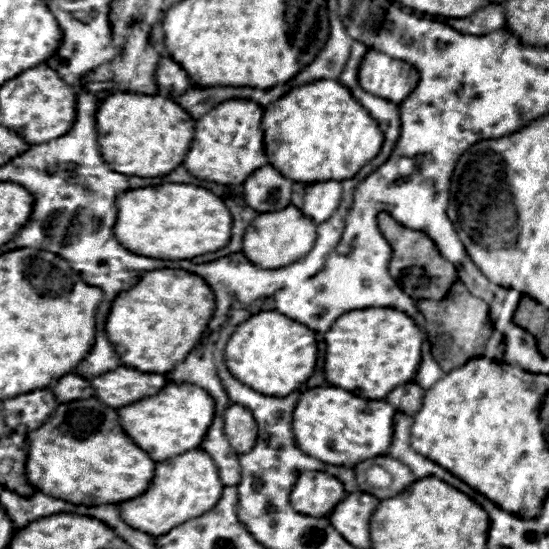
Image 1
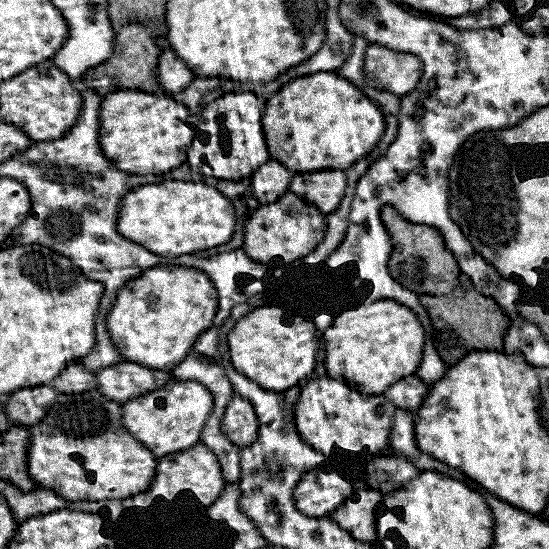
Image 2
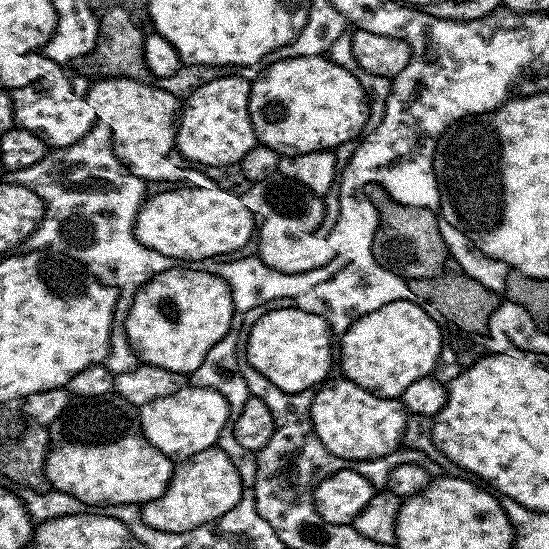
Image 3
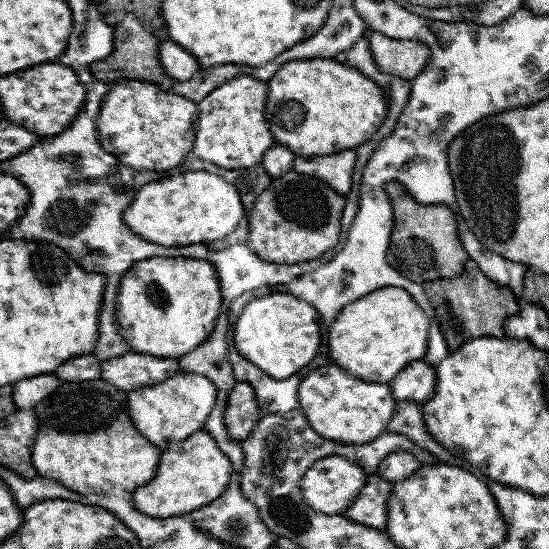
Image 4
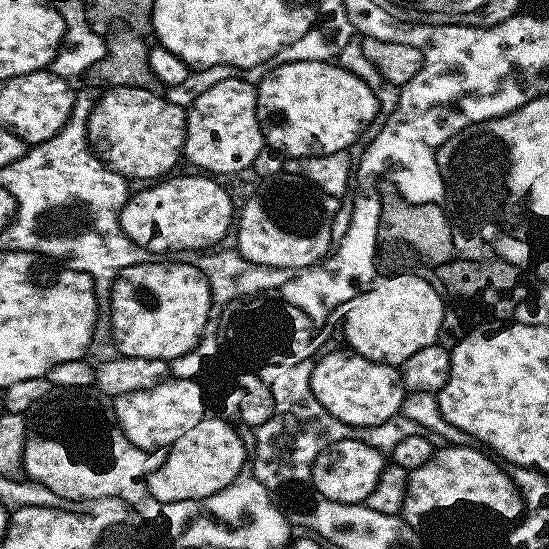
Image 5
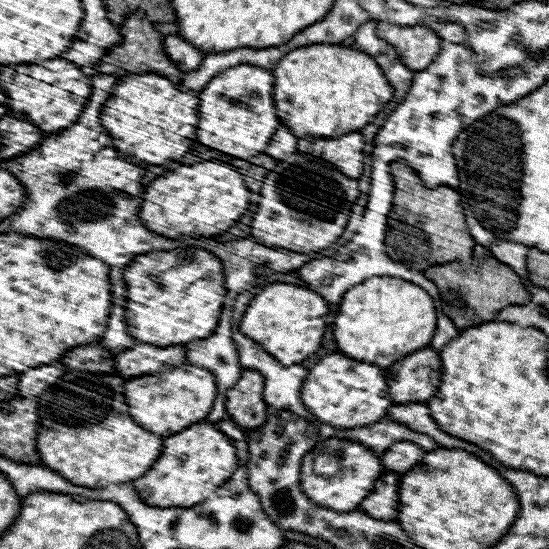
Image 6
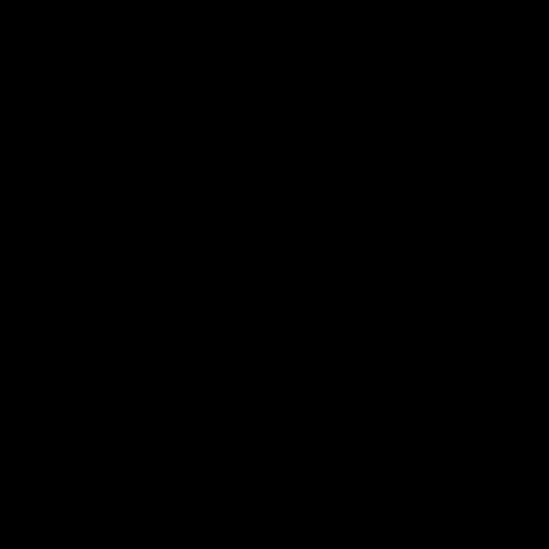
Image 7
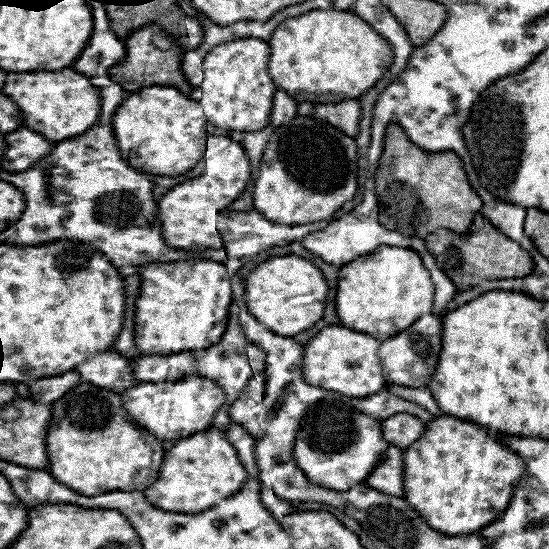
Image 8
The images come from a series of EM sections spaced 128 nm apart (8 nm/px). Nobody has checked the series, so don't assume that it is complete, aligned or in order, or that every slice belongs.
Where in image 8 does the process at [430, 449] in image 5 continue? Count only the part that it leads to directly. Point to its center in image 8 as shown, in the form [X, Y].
[401, 431]

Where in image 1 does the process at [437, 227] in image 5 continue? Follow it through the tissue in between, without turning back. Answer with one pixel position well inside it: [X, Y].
[418, 265]

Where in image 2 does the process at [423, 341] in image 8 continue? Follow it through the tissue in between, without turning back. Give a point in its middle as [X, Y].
[409, 394]

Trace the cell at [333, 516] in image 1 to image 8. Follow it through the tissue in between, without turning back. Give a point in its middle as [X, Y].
[389, 478]

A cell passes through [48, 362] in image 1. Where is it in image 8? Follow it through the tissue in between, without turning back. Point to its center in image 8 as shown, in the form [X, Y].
[33, 312]

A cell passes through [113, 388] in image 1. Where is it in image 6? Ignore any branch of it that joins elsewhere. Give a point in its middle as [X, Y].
[140, 360]

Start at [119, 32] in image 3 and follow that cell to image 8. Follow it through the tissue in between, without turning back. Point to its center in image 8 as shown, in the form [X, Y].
[144, 65]

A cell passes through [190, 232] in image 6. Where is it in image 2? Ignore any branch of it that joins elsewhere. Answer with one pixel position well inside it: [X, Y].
[169, 218]

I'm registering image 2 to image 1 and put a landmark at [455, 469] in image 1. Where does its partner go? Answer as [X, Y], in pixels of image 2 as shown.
[455, 469]

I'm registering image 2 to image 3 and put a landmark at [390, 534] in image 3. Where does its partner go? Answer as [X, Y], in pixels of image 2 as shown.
[376, 525]

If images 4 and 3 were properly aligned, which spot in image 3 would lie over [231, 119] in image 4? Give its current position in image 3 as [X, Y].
[217, 110]

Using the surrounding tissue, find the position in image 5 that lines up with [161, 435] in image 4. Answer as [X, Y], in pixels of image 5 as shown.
[149, 445]

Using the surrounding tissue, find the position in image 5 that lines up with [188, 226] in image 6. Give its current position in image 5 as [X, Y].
[176, 236]

